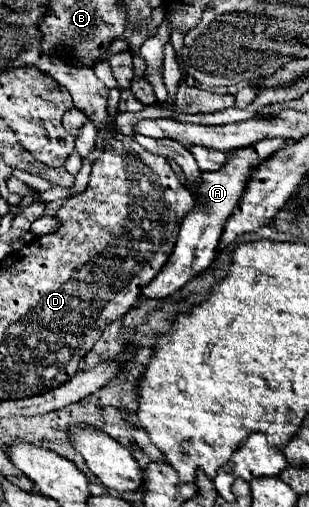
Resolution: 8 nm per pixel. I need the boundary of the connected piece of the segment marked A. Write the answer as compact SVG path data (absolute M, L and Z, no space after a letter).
M276 137L276 139L268 139L268 141L258 141L256 147L250 145L248 149L228 151L228 161L224 163L224 169L218 169L216 173L200 175L200 181L196 181L192 185L194 209L188 213L188 217L184 217L184 221L180 225L180 233L178 233L178 239L176 239L170 259L166 261L162 271L142 289L144 297L168 297L168 295L176 293L186 281L190 281L198 271L206 269L214 261L224 225L226 225L228 217L232 215L232 209L236 209L236 205L240 203L244 185L248 185L248 177L252 177L252 169L260 167L268 157L272 157L272 153L276 153L278 149L282 149L286 145L288 145L286 141L280 141Z

